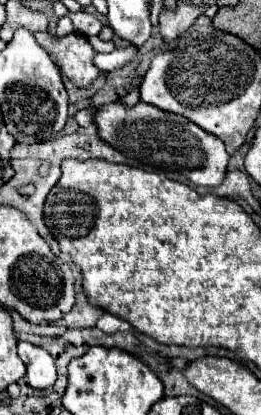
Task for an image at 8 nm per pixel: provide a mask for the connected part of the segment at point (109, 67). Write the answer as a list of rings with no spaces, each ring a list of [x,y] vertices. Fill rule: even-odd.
[[[130,45],[128,49],[118,49],[112,53],[96,53],[94,63],[96,63],[96,67],[100,67],[100,71],[110,73],[110,71],[120,69],[122,65],[130,63],[136,55],[138,55],[138,49],[134,45]]]

